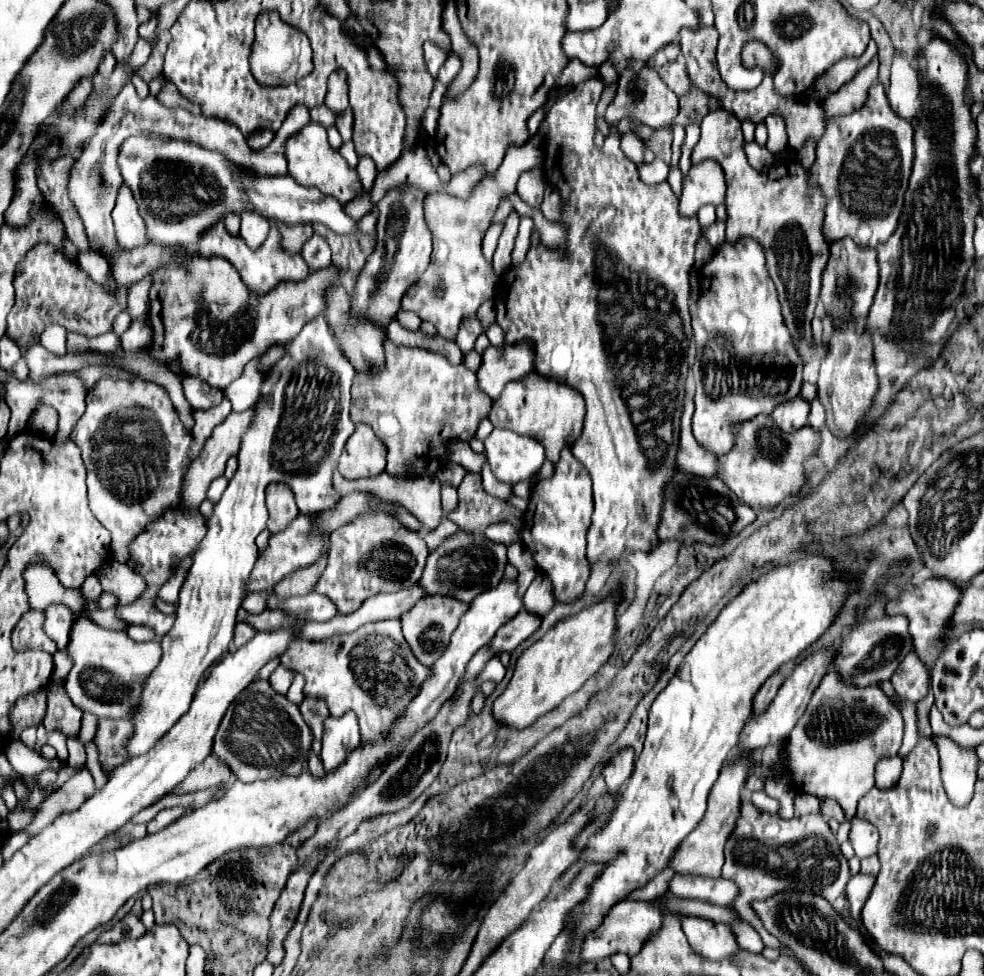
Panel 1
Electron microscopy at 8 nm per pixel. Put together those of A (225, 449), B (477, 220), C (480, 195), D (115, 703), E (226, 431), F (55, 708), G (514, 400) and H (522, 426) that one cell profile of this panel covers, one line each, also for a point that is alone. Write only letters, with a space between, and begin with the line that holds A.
A E
B C
D
F
G H

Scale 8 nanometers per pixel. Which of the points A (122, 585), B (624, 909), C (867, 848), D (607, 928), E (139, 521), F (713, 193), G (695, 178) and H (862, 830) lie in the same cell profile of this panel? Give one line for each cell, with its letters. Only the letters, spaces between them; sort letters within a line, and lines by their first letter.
A
B D
C H
E
F G

